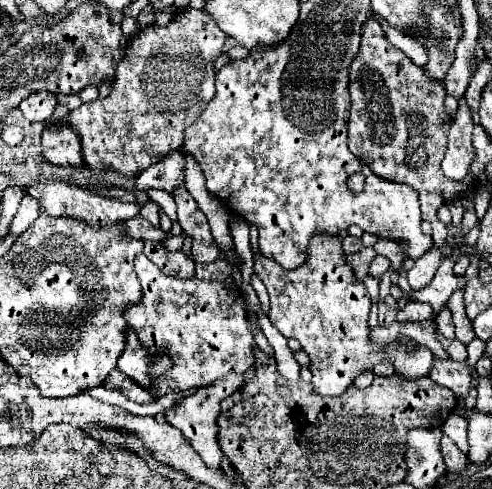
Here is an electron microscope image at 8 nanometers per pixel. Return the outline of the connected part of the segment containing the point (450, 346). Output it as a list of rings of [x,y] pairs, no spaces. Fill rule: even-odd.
[[[438,335],[438,339],[442,341],[442,345],[444,345],[444,349],[448,351],[450,359],[466,363],[466,359],[468,359],[468,349],[466,349],[466,345],[462,345],[458,339],[456,339],[456,341],[446,341],[446,339],[440,337],[440,335]]]

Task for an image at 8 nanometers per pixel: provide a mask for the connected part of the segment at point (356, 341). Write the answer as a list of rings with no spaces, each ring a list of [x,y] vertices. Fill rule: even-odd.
[[[314,235],[314,239],[310,239],[304,265],[292,271],[282,269],[278,263],[274,263],[274,259],[258,253],[258,277],[268,283],[272,325],[282,331],[284,337],[288,337],[288,346],[293,352],[301,350],[302,345],[302,349],[308,353],[312,387],[318,395],[338,397],[350,385],[354,385],[354,379],[318,379],[318,371],[364,373],[376,363],[390,361],[400,379],[420,379],[430,375],[436,357],[426,345],[378,345],[370,339],[368,315],[372,299],[366,291],[366,285],[356,279],[352,267],[348,265],[342,239],[338,235]]]

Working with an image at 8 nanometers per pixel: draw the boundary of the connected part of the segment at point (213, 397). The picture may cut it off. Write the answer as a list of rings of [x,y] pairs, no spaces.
[[[228,375],[228,377],[222,377],[222,379],[216,379],[216,383],[212,383],[208,387],[202,387],[194,395],[184,397],[180,403],[176,403],[176,405],[172,405],[170,409],[164,411],[166,419],[174,427],[184,431],[184,435],[190,439],[190,443],[194,445],[194,449],[200,453],[200,457],[204,459],[204,463],[208,467],[220,469],[220,459],[222,459],[222,451],[218,447],[218,423],[216,423],[216,419],[220,415],[220,401],[224,397],[232,395],[240,385],[242,385],[240,375]]]

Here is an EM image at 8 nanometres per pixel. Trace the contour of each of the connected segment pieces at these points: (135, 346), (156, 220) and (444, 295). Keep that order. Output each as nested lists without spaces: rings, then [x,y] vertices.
[[[126,331],[126,347],[118,359],[118,369],[126,375],[130,375],[136,383],[140,383],[142,387],[148,387],[154,391],[152,383],[150,383],[150,373],[154,375],[162,375],[162,371],[166,371],[170,367],[170,359],[160,357],[154,365],[150,361],[150,357],[146,355],[146,351],[140,347],[138,337],[134,331]]]
[[[150,201],[150,203],[146,203],[144,207],[142,207],[142,211],[140,211],[150,223],[152,223],[152,227],[158,227],[160,229],[160,217],[158,217],[158,207]]]
[[[454,249],[452,255],[448,255],[448,257],[442,261],[442,265],[440,265],[440,269],[436,271],[432,283],[426,285],[424,289],[419,291],[411,290],[408,302],[420,301],[430,303],[430,305],[434,307],[436,314],[440,312],[442,307],[446,307],[446,303],[448,303],[448,299],[452,297],[452,293],[464,291],[464,289],[466,289],[466,283],[468,283],[468,279],[466,279],[464,275],[462,275],[462,277],[456,277],[454,271],[452,271],[452,269],[454,269],[454,263],[456,263],[460,257],[462,257],[461,252],[458,249]]]

